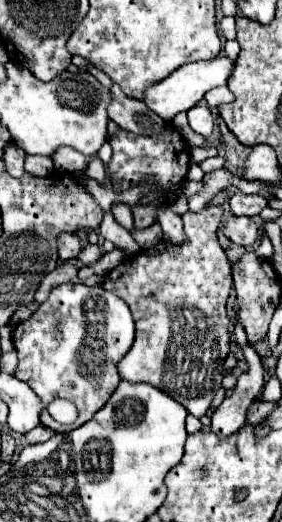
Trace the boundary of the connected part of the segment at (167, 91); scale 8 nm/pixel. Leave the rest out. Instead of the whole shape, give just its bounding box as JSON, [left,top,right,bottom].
[142,56,234,120]

